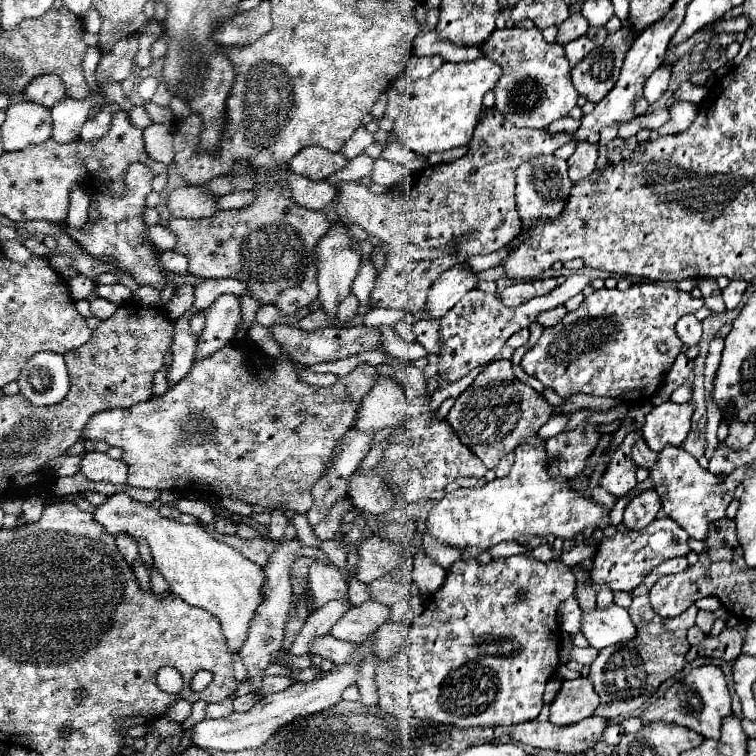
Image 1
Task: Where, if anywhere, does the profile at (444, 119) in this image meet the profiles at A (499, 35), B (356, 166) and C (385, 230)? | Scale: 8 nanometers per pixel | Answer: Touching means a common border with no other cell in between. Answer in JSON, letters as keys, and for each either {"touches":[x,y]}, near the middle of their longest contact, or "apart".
{"A":{"touches":[497,64]},"B":"apart","C":{"touches":[474,128]}}

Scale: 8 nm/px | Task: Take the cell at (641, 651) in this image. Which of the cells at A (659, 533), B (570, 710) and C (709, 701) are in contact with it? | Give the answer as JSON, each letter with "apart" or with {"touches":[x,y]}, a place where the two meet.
{"A":{"touches":[656,567]},"B":{"touches":[595,692]},"C":{"touches":[644,706]}}

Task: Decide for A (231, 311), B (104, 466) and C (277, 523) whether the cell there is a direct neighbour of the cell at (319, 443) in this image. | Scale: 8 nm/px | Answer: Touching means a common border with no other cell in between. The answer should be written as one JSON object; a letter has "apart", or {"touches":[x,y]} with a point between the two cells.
{"A":{"touches":[215,351]},"B":{"touches":[127,469]},"C":{"touches":[278,506]}}

